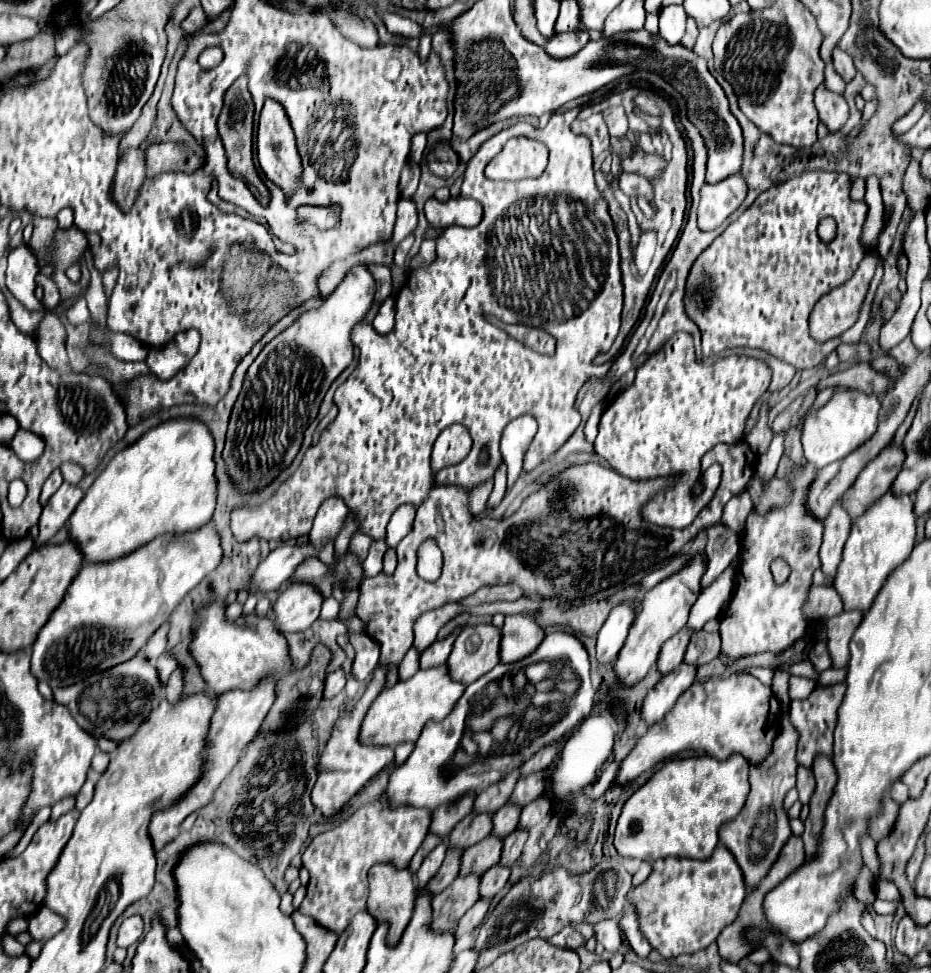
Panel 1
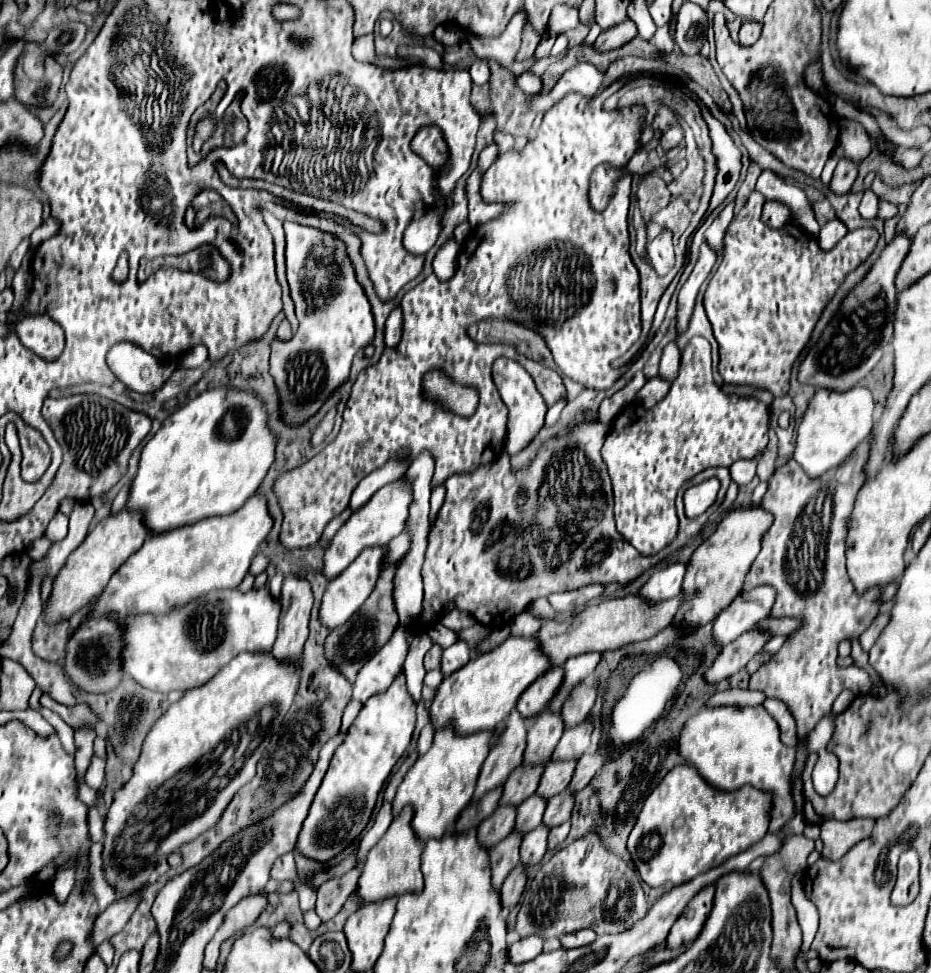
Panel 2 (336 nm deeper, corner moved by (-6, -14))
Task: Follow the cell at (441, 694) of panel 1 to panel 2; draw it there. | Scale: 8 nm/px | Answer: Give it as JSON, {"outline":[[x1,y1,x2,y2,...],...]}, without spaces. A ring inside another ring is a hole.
{"outline":[[509,636,501,646,471,658,463,668,441,682,431,706,431,720,437,728,453,720,459,734,493,730,505,722,507,714,517,706,519,696,551,668,553,664,549,656,543,654,535,636]]}

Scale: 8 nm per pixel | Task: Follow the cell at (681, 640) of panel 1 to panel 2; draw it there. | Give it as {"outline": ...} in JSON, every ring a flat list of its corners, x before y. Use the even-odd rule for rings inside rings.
{"outline":[[757,586,755,590,741,592,727,608,719,612,713,624,715,640,725,646,749,632,757,622,769,618,775,604,773,586]]}

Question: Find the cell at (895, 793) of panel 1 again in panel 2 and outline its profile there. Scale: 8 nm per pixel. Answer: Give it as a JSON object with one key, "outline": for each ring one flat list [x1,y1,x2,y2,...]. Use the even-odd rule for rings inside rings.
{"outline":[[851,818,847,822,827,820,821,822,821,840,823,850,821,856,827,860,839,860,847,850,851,850,857,842,867,838,873,830,875,820,871,818]]}

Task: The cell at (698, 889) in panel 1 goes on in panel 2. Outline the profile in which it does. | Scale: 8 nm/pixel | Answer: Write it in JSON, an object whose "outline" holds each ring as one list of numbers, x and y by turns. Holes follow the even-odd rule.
{"outline":[[707,886,707,890,701,890,699,894,695,894,695,898,691,898,691,902,685,906,683,914,677,918,667,936,669,948,691,944,693,938,699,936,703,922,707,920,707,914,711,912,713,906,713,894,715,886]]}

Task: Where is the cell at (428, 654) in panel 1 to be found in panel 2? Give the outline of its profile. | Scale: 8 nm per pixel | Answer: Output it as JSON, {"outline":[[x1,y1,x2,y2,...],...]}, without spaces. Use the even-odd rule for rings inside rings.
{"outline":[[459,640,453,646,449,646,447,650,443,650,443,662,441,662,441,672,445,676,453,674,455,670,459,670,461,666,465,666,471,660,471,650,467,646,467,642]]}

